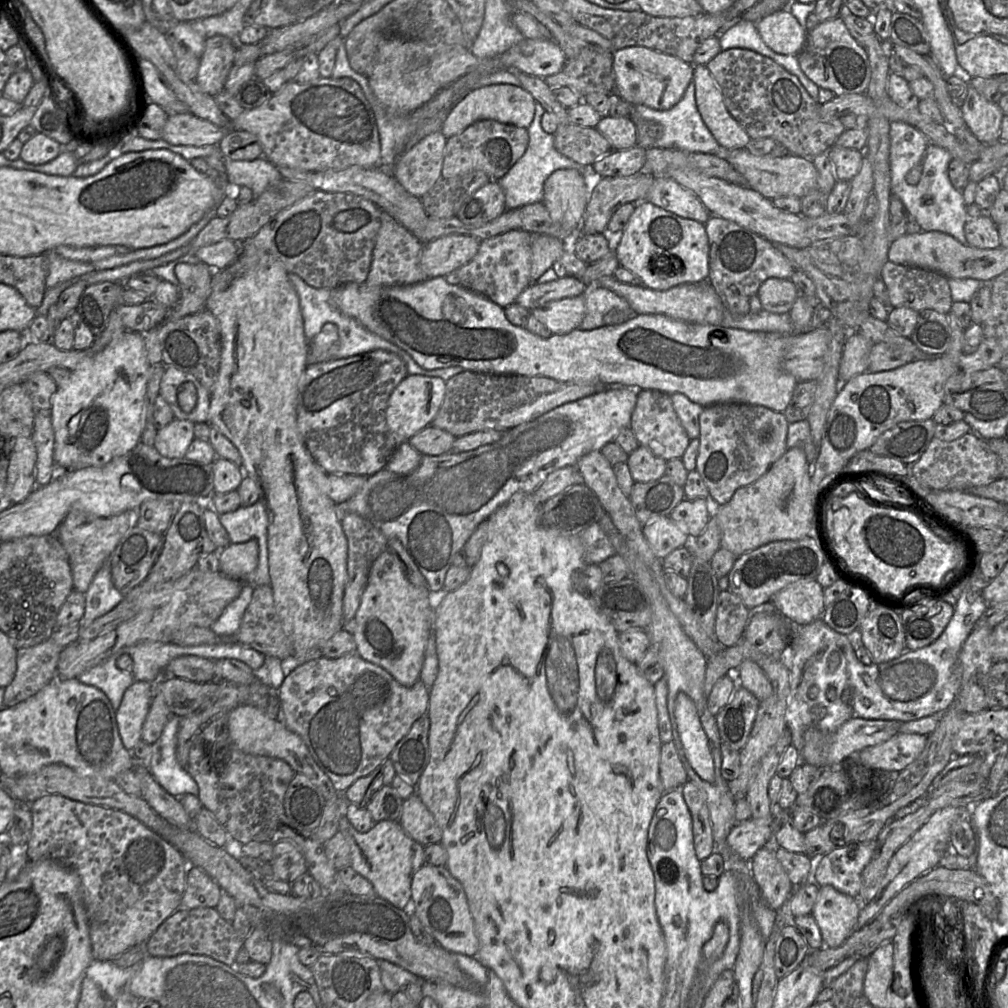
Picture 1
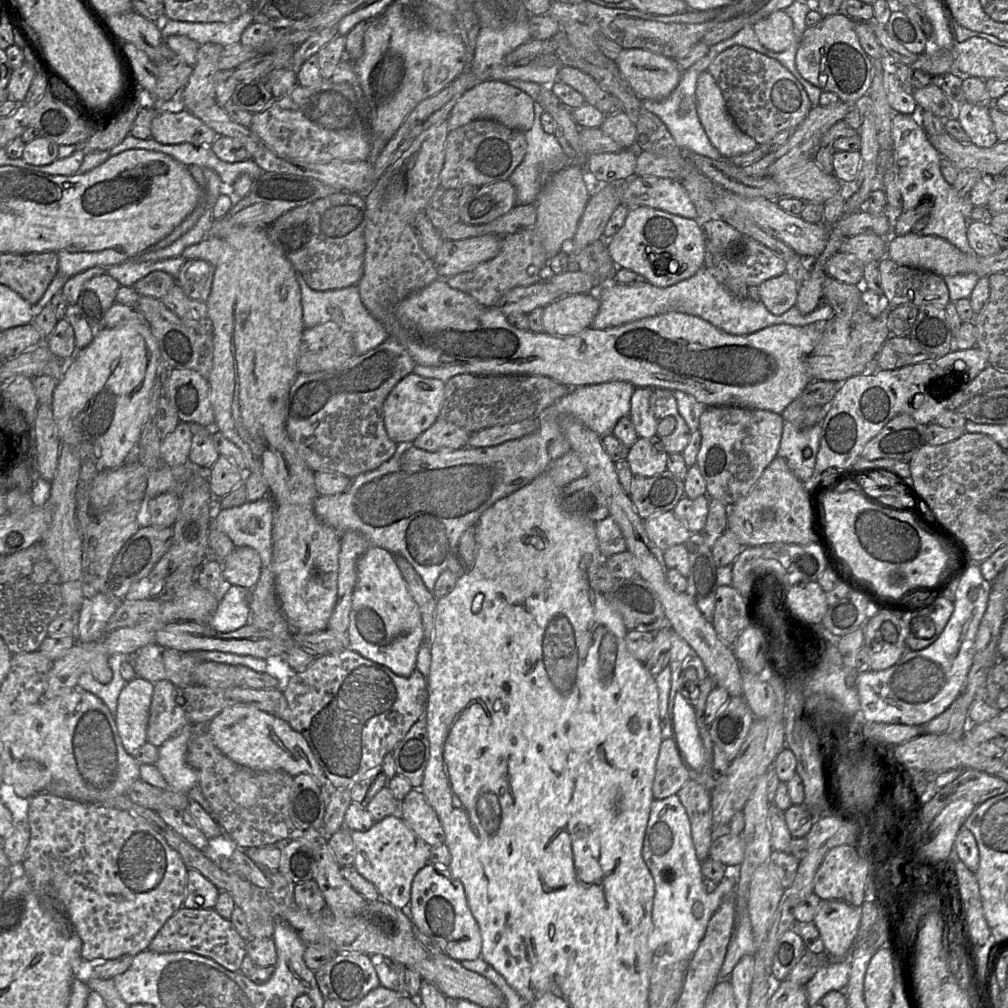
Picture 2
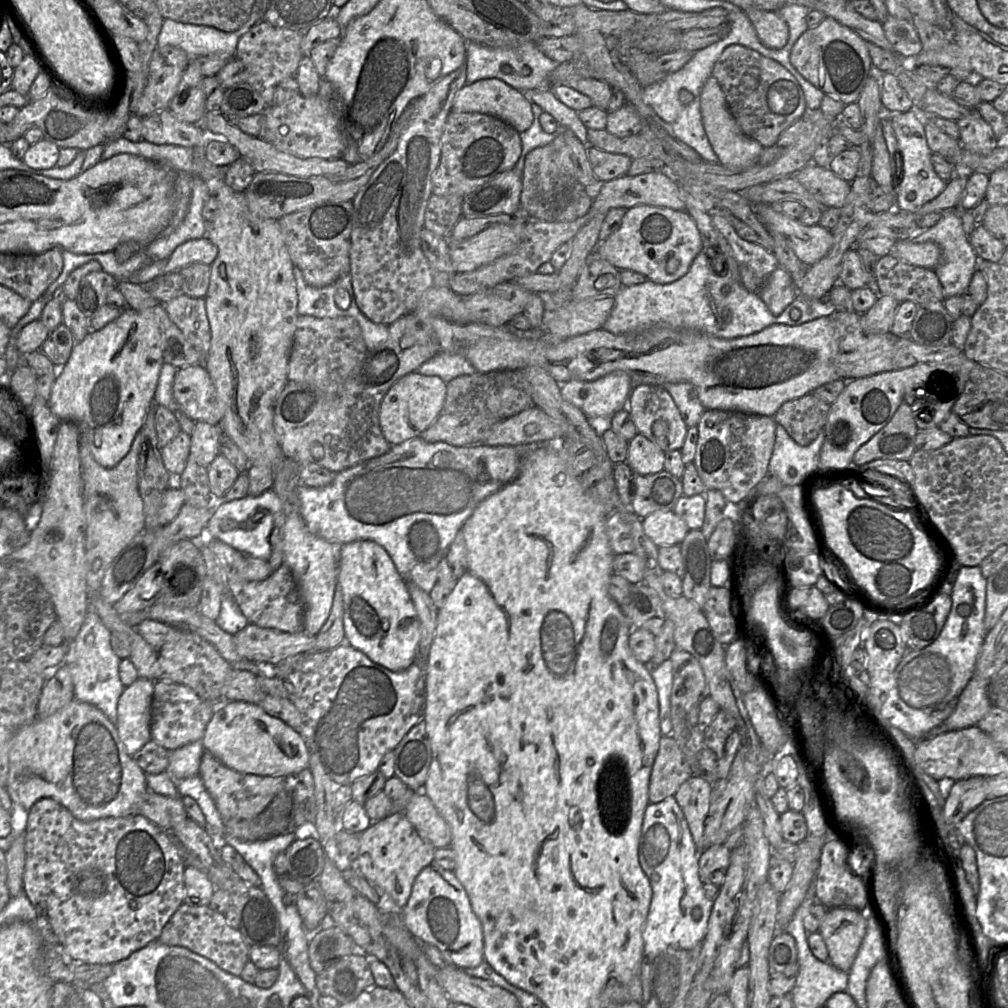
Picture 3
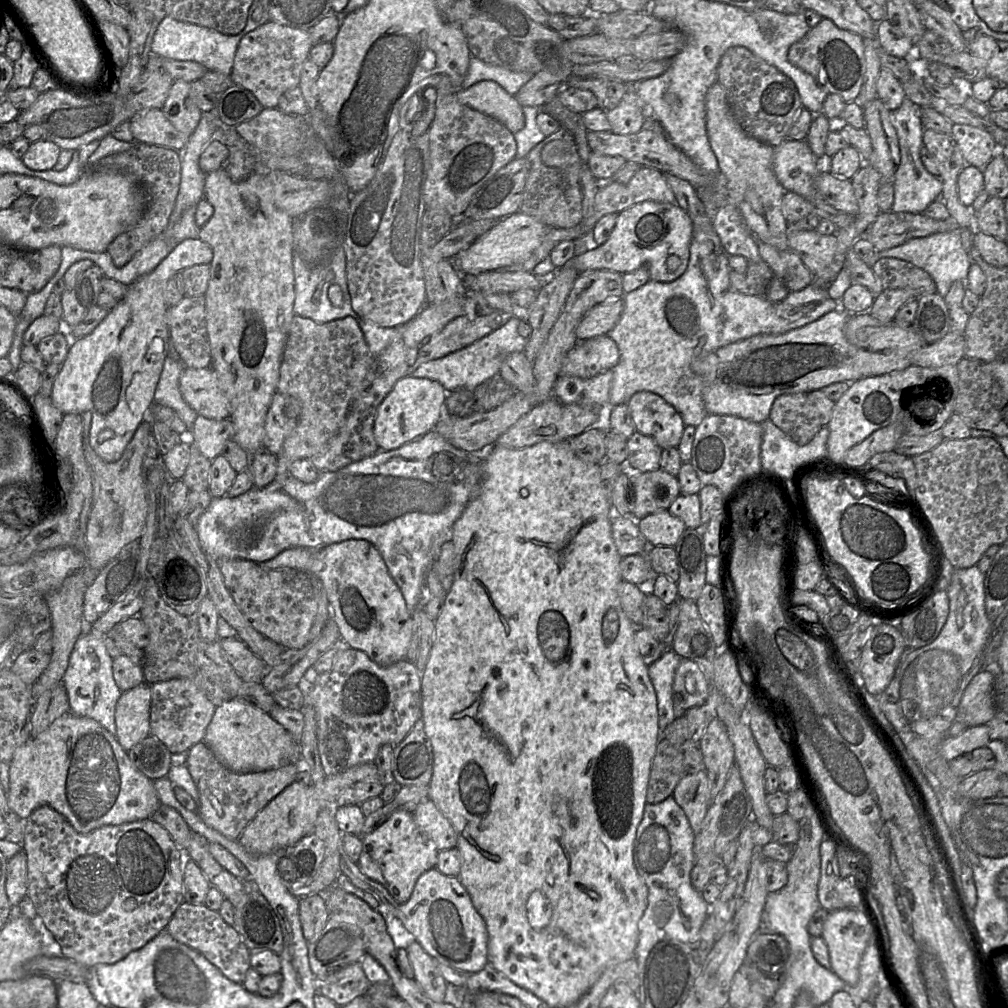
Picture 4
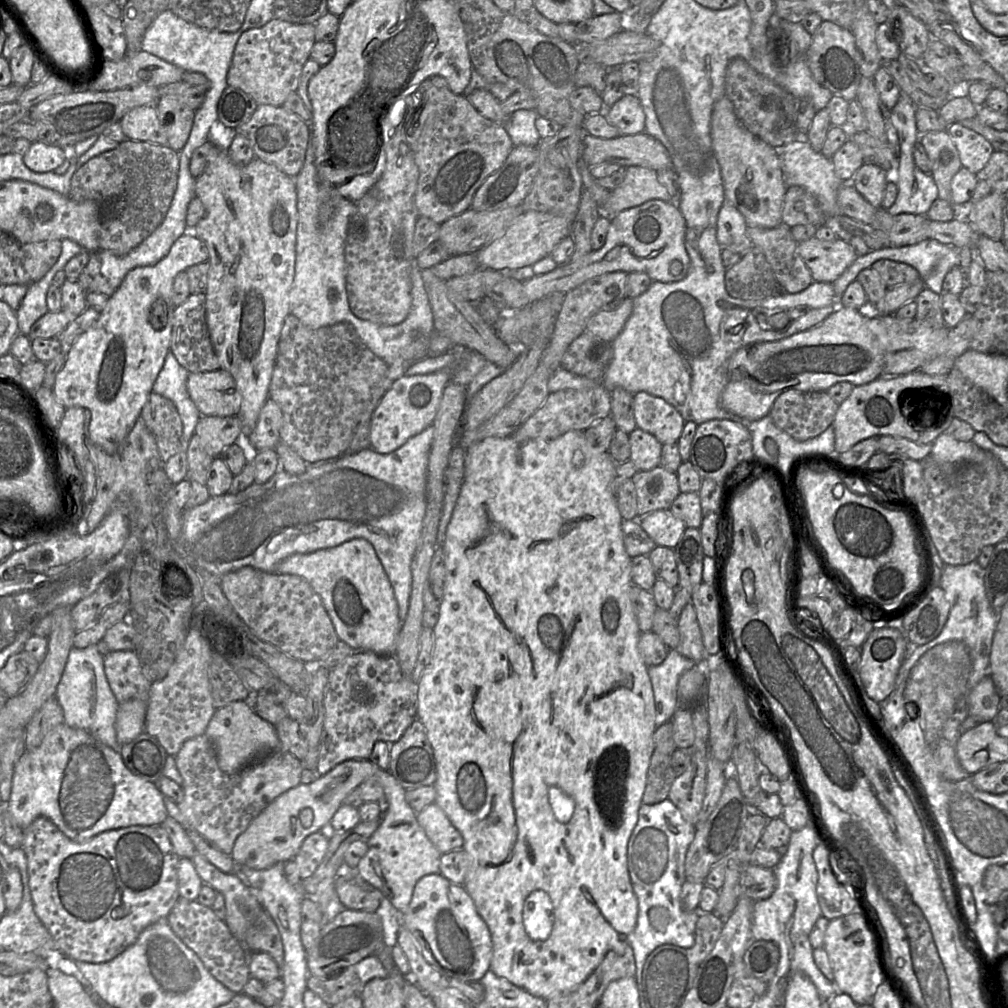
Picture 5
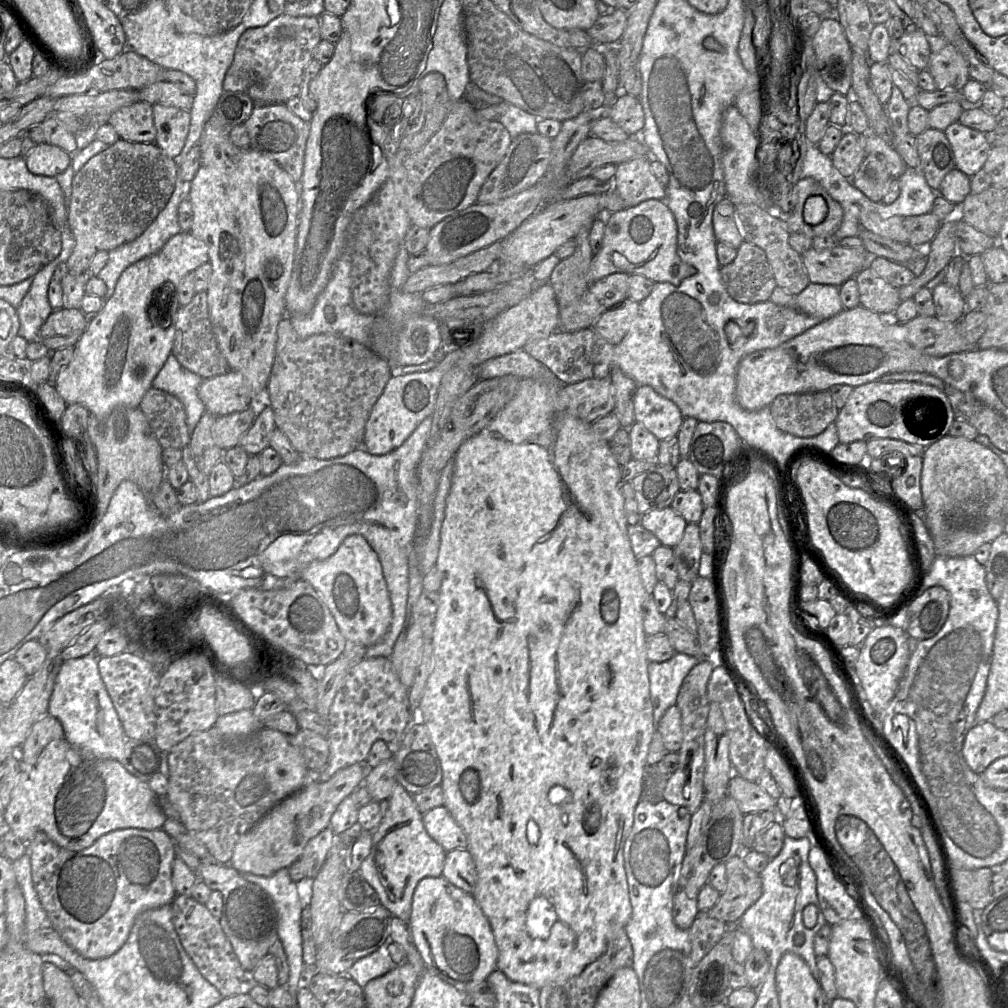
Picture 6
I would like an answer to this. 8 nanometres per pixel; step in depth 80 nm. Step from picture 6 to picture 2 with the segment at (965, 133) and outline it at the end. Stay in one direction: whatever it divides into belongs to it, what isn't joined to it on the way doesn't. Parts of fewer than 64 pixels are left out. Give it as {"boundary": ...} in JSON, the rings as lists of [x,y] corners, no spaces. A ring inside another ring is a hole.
{"boundary":[[[963,101],[957,107],[955,116],[968,134],[972,144],[992,147],[998,142],[989,106]]]}

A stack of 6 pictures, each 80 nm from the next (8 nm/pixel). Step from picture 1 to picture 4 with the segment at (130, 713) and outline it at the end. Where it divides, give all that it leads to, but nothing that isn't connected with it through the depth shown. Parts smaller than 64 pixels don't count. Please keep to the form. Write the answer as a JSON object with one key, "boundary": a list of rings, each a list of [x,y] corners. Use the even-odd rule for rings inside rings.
{"boundary":[[[143,683],[126,692],[122,692],[115,711],[116,738],[127,752],[138,742],[150,735],[151,685]]]}

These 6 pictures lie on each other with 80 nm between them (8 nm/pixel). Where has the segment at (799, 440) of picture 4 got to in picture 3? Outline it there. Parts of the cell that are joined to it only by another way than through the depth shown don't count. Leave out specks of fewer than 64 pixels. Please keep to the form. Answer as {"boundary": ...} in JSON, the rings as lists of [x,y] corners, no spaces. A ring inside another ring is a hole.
{"boundary":[[[810,393],[783,403],[773,418],[797,444],[807,446],[824,428],[830,406]]]}

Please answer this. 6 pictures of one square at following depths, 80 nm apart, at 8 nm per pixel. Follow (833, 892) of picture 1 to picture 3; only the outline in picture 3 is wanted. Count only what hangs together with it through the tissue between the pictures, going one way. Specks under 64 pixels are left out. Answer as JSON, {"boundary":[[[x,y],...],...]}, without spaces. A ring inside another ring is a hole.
{"boundary":[[[848,907],[828,909],[819,927],[827,950],[828,961],[849,972],[866,933],[866,914]]]}

